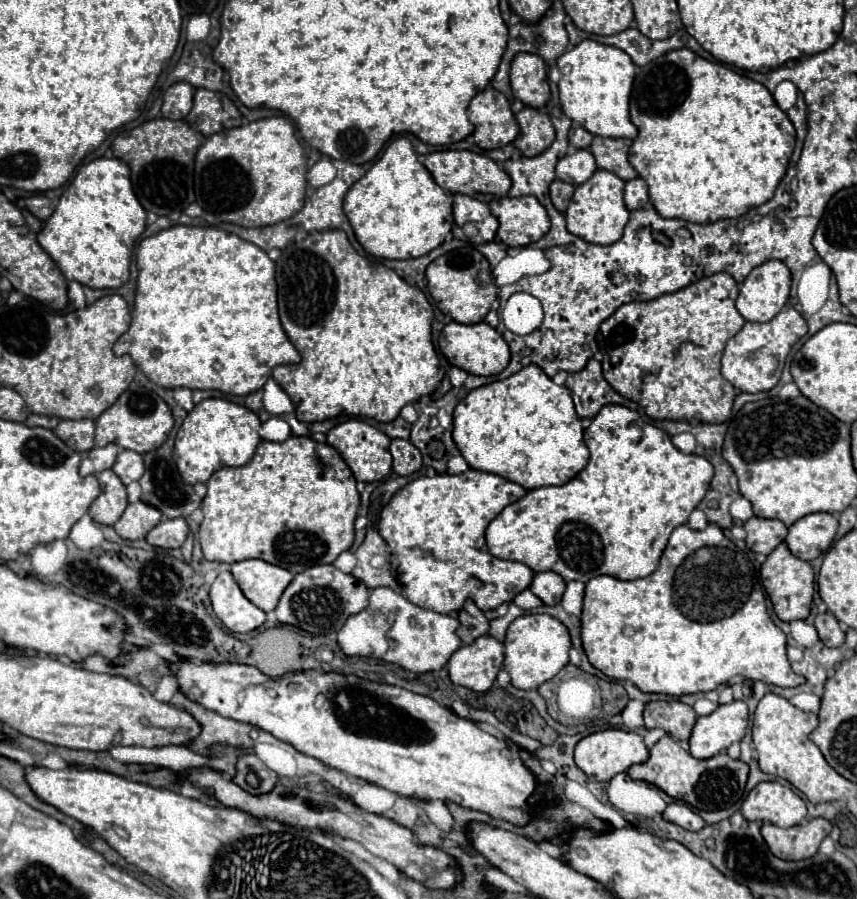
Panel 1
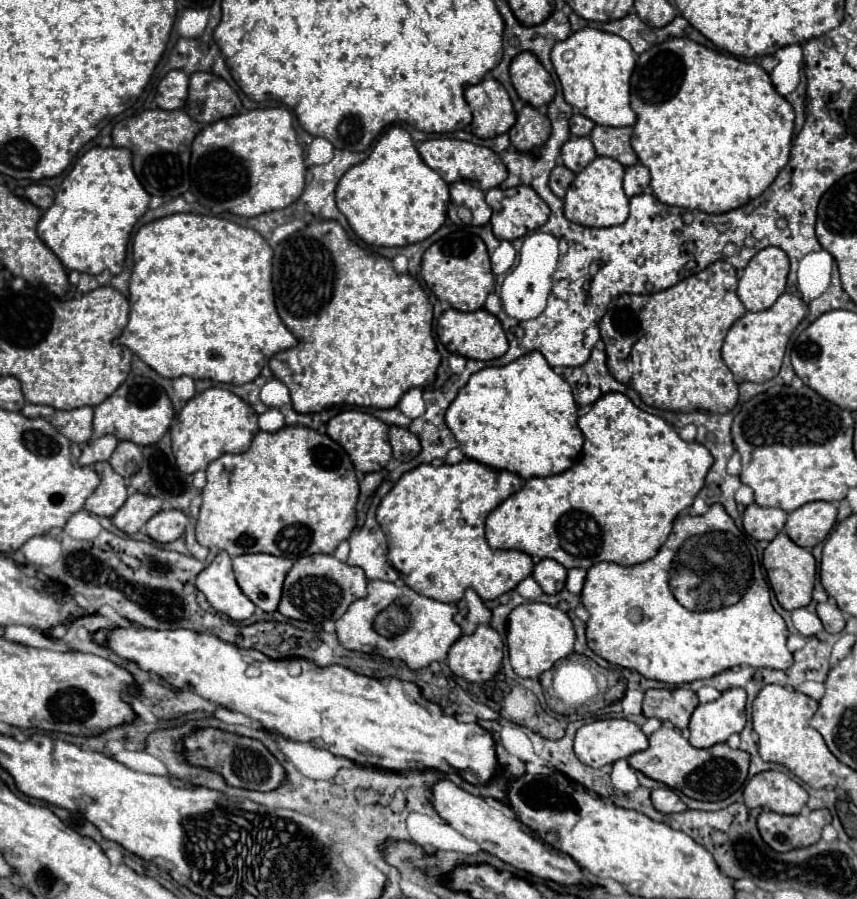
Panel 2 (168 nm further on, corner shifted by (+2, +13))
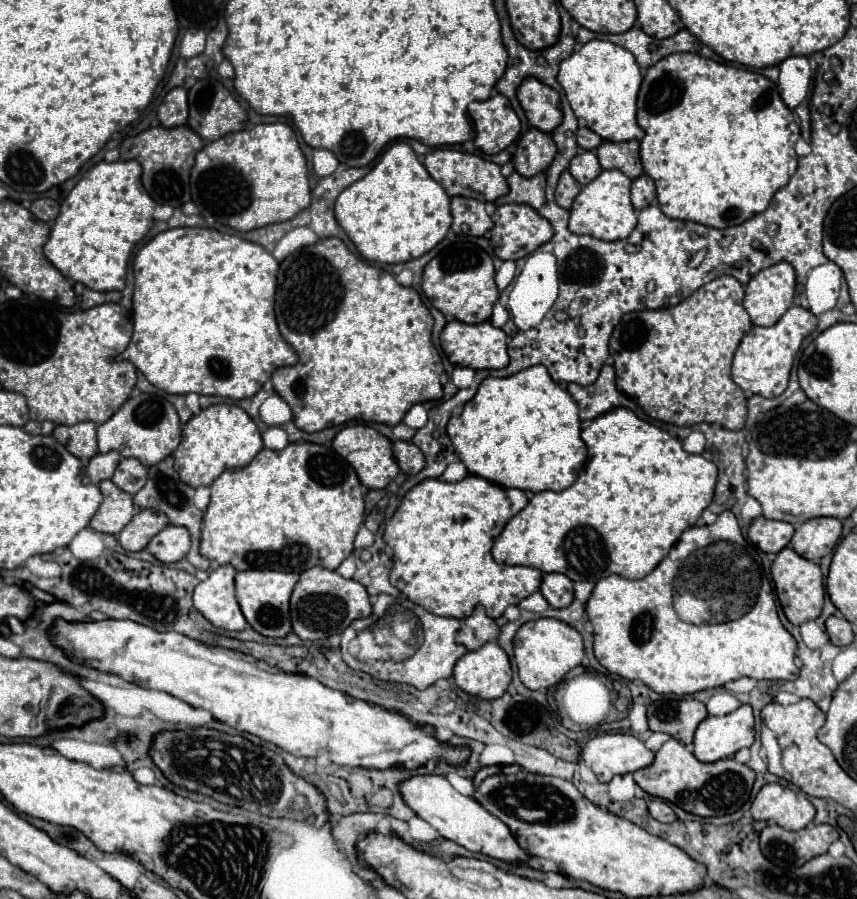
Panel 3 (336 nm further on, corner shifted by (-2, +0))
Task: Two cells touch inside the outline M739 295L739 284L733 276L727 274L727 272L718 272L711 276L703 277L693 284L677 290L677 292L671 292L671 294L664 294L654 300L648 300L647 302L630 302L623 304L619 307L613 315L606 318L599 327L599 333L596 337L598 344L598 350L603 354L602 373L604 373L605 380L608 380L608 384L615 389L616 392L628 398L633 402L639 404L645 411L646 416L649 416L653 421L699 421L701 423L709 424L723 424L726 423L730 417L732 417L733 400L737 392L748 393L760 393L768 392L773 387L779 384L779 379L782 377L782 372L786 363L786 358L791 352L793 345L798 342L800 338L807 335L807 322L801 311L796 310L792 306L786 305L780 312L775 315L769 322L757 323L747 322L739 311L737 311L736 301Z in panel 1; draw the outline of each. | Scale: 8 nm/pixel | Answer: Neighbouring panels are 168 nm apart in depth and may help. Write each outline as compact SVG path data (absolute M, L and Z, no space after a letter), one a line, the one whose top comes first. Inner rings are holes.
M718 272L654 300L623 304L601 323L596 337L598 350L603 354L600 364L605 380L621 396L639 404L653 421L726 423L732 417L737 391L721 375L721 360L725 345L746 322L737 311L738 295L739 284L733 276Z
M786 305L769 322L745 322L743 328L725 345L721 360L721 375L733 384L737 392L768 392L779 384L786 358L793 345L807 335L806 318L801 311Z

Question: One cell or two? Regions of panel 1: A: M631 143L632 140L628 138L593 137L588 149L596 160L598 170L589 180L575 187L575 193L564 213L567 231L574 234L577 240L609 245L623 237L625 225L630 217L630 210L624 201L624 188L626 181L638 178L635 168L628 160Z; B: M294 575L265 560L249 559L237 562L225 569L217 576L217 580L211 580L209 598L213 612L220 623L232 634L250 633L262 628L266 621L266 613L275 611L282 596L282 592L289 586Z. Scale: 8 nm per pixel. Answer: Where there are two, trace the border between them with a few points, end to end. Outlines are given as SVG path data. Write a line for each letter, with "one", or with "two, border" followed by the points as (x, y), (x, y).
A: two, border (598, 169), (602, 168), (612, 171), (625, 181)
B: two, border (228, 568), (240, 591), (265, 613)

